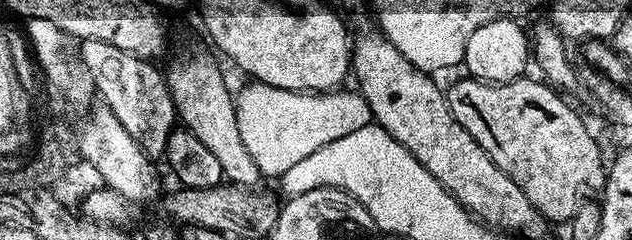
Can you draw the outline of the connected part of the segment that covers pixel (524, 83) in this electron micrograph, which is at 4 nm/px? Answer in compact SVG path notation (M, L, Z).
M520 77L508 83L484 83L482 79L462 78L445 91L453 117L465 125L465 133L489 153L491 160L515 182L525 197L529 197L544 219L552 224L566 224L574 217L584 198L583 190L586 187L602 188L605 182L605 159L603 163L599 147L582 117L575 115L574 109L559 96L562 94L556 88L538 78Z

